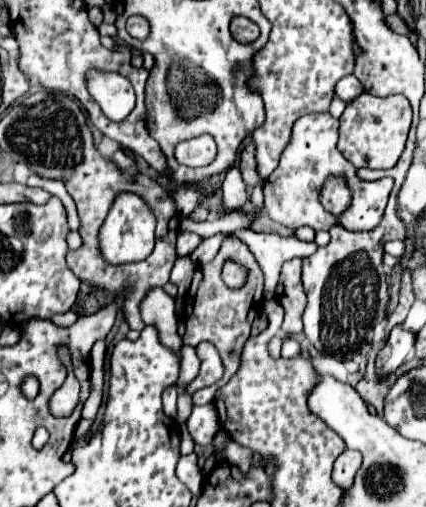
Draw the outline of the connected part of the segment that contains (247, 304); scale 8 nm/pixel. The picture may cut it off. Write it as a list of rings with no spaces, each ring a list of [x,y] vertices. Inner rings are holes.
[[[227,236],[223,240],[217,256],[209,264],[199,264],[197,266],[191,284],[195,284],[195,294],[191,296],[191,302],[185,302],[185,326],[187,326],[187,330],[185,330],[183,342],[189,344],[189,346],[197,346],[203,340],[211,342],[217,348],[217,352],[221,354],[221,360],[223,360],[223,366],[225,366],[223,378],[217,384],[209,386],[209,388],[201,388],[201,392],[195,392],[193,394],[193,404],[195,406],[201,406],[201,404],[213,402],[215,392],[219,388],[223,388],[229,382],[229,378],[241,366],[241,350],[243,350],[243,344],[249,338],[249,330],[251,330],[253,320],[263,310],[263,274],[261,274],[261,268],[257,264],[255,256],[247,248],[247,244],[243,244],[235,236]],[[227,258],[237,260],[241,264],[247,264],[247,268],[249,268],[249,280],[247,280],[245,288],[241,288],[237,292],[229,290],[223,284],[223,280],[221,280],[221,264]]]

